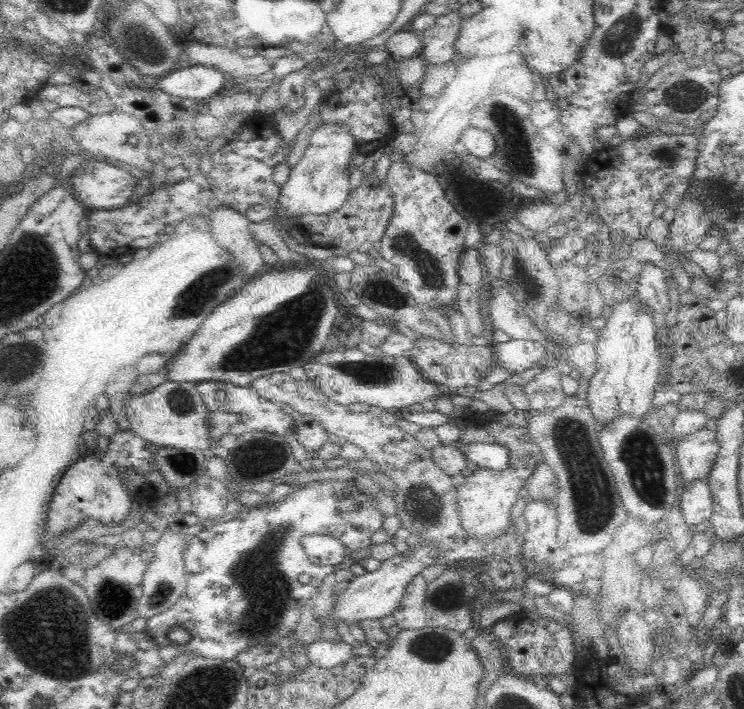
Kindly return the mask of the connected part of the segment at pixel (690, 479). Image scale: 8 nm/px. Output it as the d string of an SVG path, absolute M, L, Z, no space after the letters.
M708 425L695 434L679 439L679 444L675 447L676 464L685 489L697 481L709 479L719 454L719 446L716 429Z

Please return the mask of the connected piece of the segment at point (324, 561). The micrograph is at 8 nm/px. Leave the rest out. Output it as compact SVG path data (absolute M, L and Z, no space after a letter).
M308 535L303 538L304 551L308 559L322 567L335 567L348 564L345 547L336 537L328 535Z

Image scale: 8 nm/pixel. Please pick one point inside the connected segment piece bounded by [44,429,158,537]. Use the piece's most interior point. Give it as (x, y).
(91, 488)

